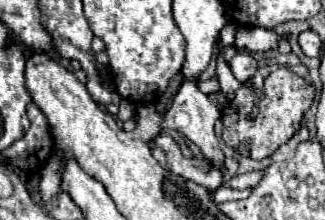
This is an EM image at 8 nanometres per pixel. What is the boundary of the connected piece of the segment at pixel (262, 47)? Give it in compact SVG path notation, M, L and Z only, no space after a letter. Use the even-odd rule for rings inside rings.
M240 27L236 33L236 49L268 51L268 49L276 49L280 39L282 39L280 35L262 27Z

